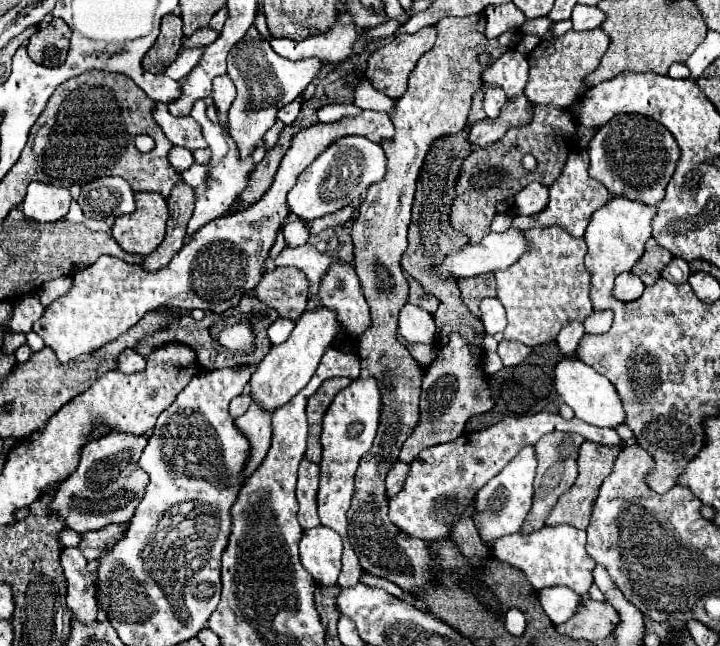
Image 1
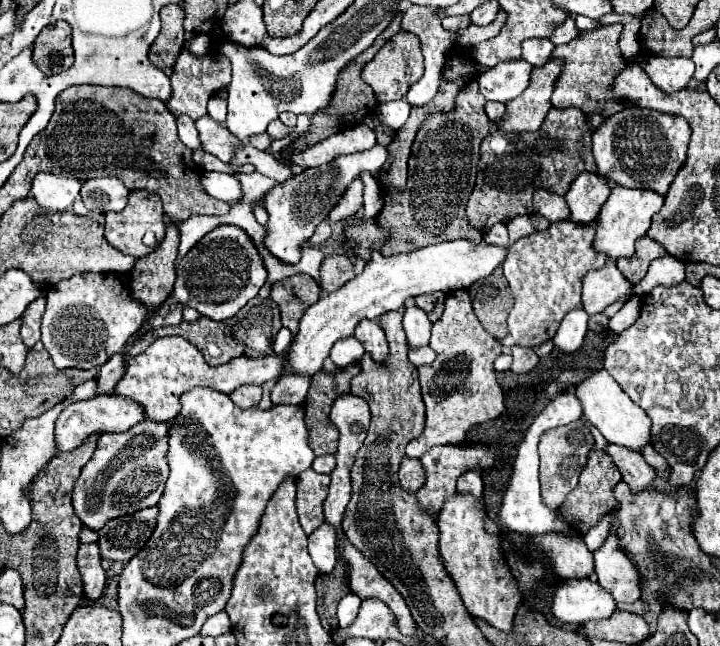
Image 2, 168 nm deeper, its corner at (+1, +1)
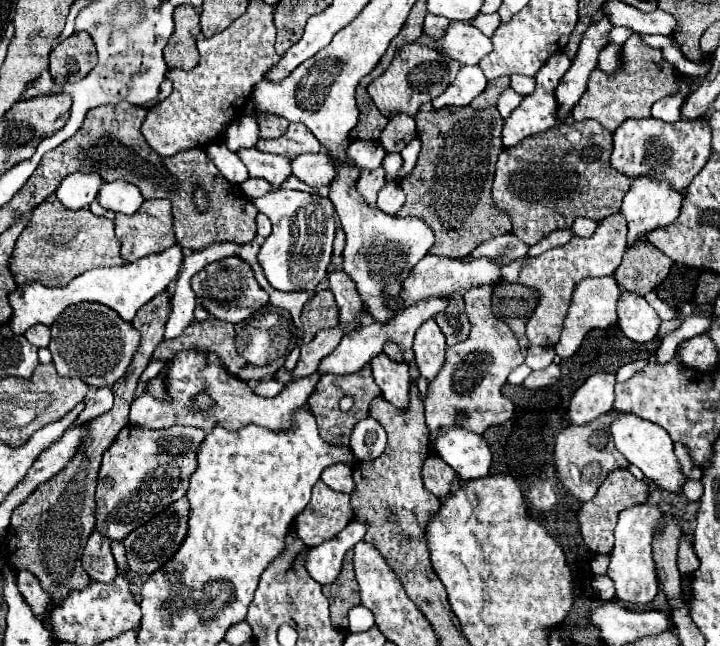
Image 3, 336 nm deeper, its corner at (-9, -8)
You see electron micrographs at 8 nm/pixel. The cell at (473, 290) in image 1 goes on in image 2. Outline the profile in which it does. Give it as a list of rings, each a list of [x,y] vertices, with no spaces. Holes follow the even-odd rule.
[[[497,268],[489,278],[473,284],[469,288],[469,294],[473,300],[473,310],[485,330],[499,340],[505,338],[509,334],[507,316],[513,308],[515,298],[503,276],[503,270]]]

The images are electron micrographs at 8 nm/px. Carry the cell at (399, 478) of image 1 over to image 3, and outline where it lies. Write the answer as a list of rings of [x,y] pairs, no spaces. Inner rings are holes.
[[[427,457],[421,469],[421,475],[423,475],[425,489],[439,499],[447,497],[449,485],[457,477],[457,473],[451,471],[451,467],[447,467],[447,463],[443,463],[443,459],[439,457]]]

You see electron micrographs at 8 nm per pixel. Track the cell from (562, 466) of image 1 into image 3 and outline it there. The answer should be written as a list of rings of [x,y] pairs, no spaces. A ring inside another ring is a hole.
[[[611,413],[603,415],[603,417],[587,423],[587,427],[565,427],[557,435],[555,451],[553,451],[555,471],[559,475],[563,489],[581,503],[589,501],[597,493],[601,481],[607,477],[609,471],[613,471],[617,467],[627,467],[627,459],[621,453],[617,453],[611,433],[607,431],[611,417],[613,417]]]

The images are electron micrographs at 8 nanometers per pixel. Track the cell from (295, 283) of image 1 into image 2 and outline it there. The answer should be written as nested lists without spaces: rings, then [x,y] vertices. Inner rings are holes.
[[[295,274],[293,278],[287,278],[285,282],[281,282],[281,286],[273,286],[271,290],[271,298],[281,308],[281,322],[293,334],[297,334],[299,330],[303,312],[319,300],[319,294],[321,286],[307,274]]]

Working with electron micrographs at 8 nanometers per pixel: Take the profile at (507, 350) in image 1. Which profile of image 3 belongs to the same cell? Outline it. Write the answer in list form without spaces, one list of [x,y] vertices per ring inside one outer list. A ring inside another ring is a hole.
[[[551,363],[549,367],[541,369],[541,371],[531,371],[531,375],[525,379],[525,387],[529,389],[539,389],[539,387],[547,387],[553,385],[559,379],[559,367],[555,363]]]

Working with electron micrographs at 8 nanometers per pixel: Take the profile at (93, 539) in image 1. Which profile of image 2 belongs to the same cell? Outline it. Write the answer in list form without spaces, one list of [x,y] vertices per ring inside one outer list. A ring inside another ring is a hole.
[[[151,506],[151,508],[139,510],[137,514],[109,520],[99,530],[101,558],[129,562],[151,538],[157,524],[157,516],[159,516],[159,508]]]

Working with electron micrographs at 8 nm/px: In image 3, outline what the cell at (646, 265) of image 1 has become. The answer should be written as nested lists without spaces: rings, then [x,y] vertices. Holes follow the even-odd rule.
[[[647,241],[635,243],[623,255],[623,263],[615,271],[615,279],[627,291],[647,295],[669,275],[673,261]]]

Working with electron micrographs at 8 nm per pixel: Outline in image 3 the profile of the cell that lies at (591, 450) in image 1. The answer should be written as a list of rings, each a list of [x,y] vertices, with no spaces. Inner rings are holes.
[[[627,469],[623,471],[611,471],[611,475],[605,477],[605,481],[599,485],[599,491],[595,497],[581,505],[577,513],[577,523],[581,529],[581,537],[585,545],[593,553],[609,553],[613,549],[613,529],[617,525],[617,515],[633,505],[641,505],[647,501],[647,483],[635,479]]]

